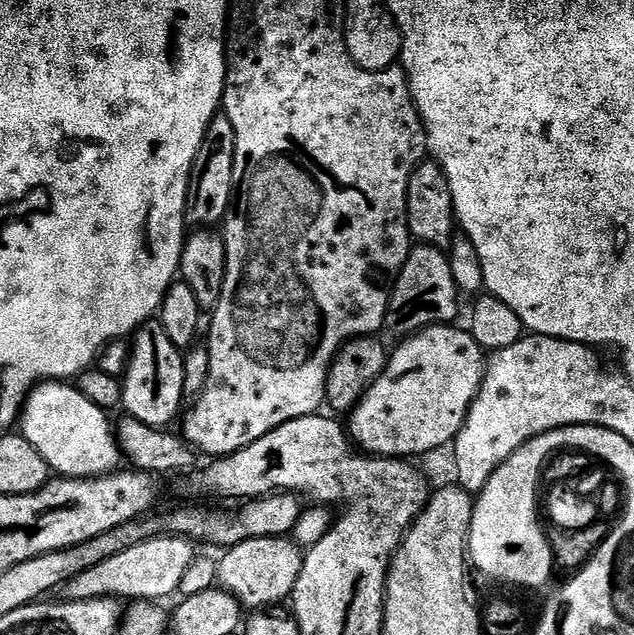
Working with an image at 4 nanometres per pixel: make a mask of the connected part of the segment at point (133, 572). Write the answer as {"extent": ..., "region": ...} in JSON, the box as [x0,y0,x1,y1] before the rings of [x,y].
{"extent":[67,533,194,601],"region":[[[166,533],[162,539],[156,539],[156,537],[145,539],[141,543],[123,549],[123,553],[115,553],[115,557],[107,557],[107,561],[76,575],[67,584],[68,598],[73,601],[112,599],[114,597],[121,601],[126,601],[125,599],[131,599],[130,601],[162,601],[161,599],[167,598],[168,595],[174,594],[176,596],[180,592],[183,575],[187,573],[187,569],[191,569],[191,565],[194,563],[193,547],[194,544],[190,540],[184,537],[174,537],[169,533]]]}

